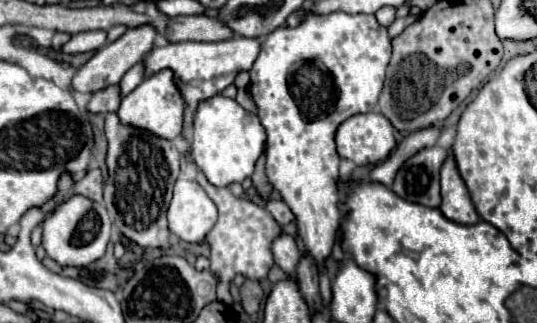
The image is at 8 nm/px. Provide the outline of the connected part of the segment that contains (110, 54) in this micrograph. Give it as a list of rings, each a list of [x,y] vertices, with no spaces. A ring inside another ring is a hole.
[[[139,26],[139,30],[127,30],[119,40],[115,40],[115,42],[107,44],[105,48],[97,50],[93,54],[93,58],[77,70],[77,74],[73,76],[73,90],[93,94],[95,90],[103,90],[103,86],[111,86],[111,84],[119,82],[123,78],[123,74],[131,66],[135,66],[153,48],[155,36],[157,36],[155,30],[147,30],[147,26]]]

